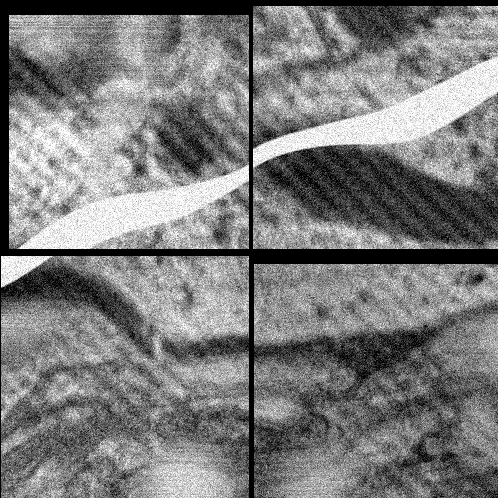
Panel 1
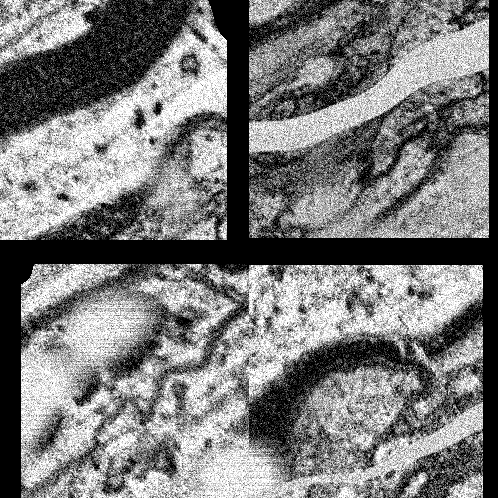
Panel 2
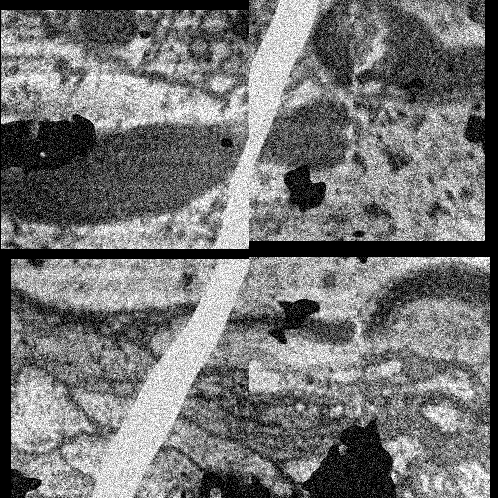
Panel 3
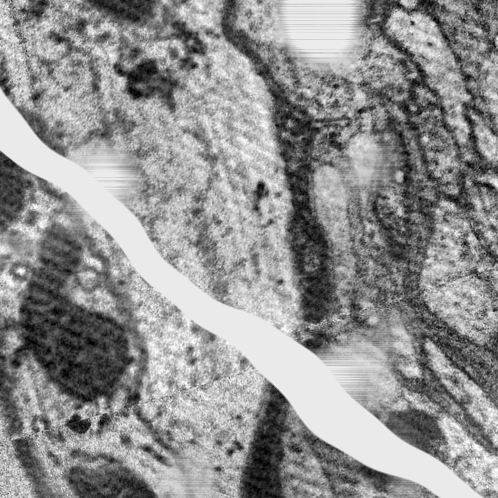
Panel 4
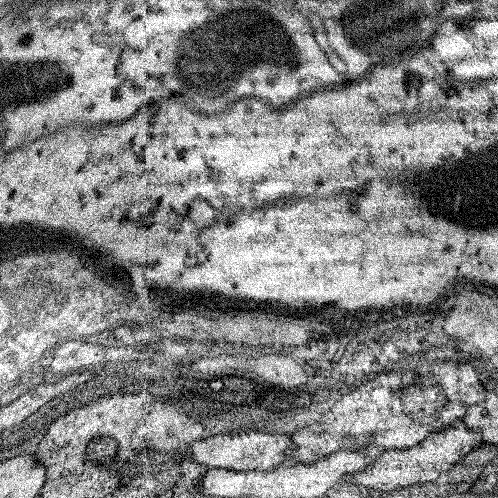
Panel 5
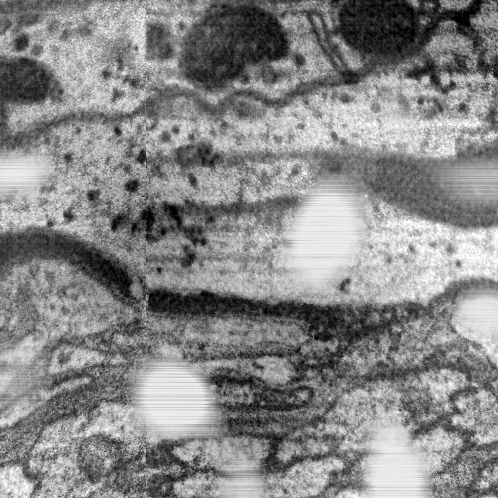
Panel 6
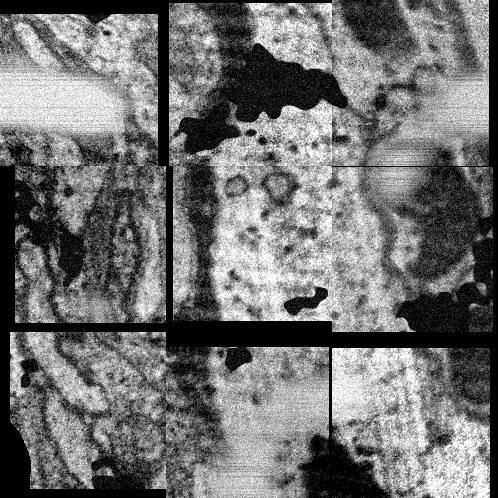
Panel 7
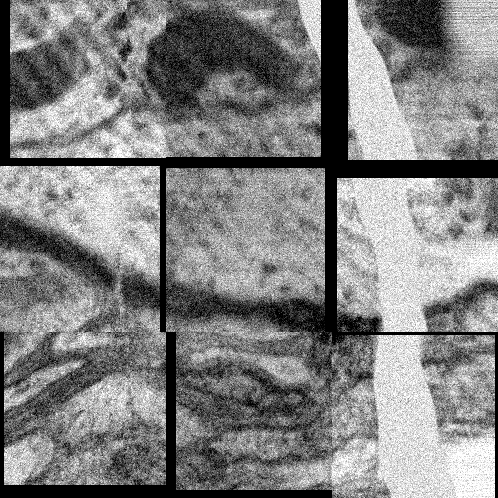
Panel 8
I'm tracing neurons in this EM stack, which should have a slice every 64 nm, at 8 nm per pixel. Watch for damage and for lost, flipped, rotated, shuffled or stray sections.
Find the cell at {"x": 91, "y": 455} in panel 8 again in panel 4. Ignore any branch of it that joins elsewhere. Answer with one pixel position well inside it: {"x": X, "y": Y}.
{"x": 482, "y": 308}

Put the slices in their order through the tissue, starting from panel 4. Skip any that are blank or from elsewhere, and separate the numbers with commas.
4, 8, 7, 5, 6, 2, 1, 3

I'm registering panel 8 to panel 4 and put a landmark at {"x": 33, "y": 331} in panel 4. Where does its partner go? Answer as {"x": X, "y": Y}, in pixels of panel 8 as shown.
{"x": 197, "y": 29}

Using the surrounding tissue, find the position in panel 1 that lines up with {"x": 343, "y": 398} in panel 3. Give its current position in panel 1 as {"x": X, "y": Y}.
{"x": 171, "y": 411}

